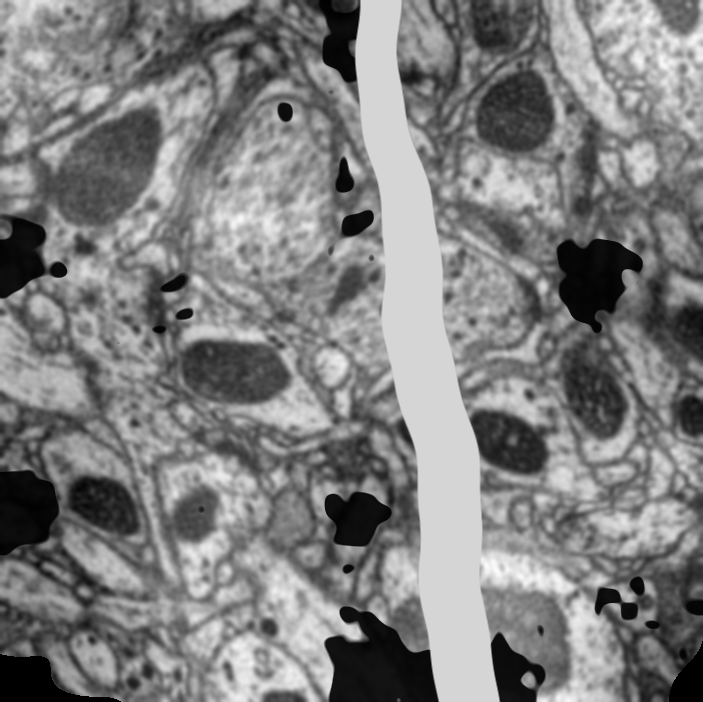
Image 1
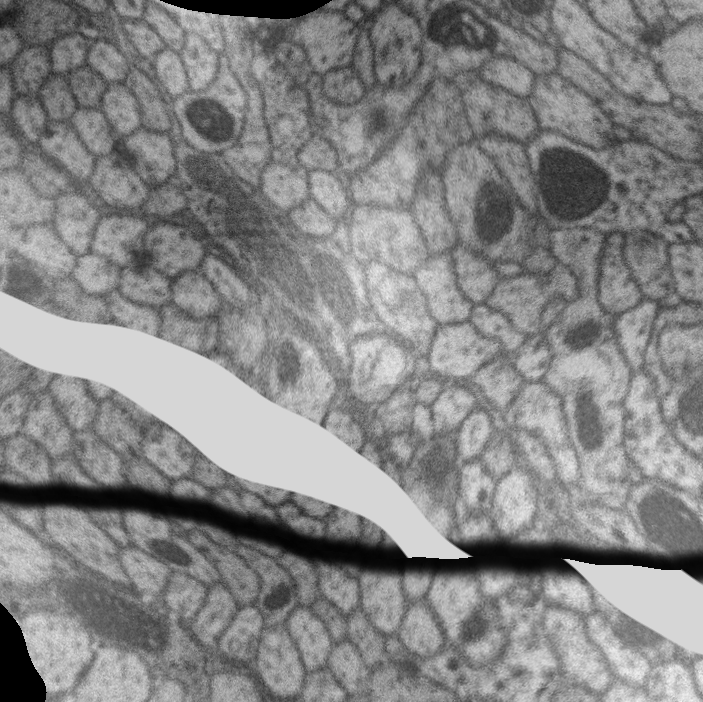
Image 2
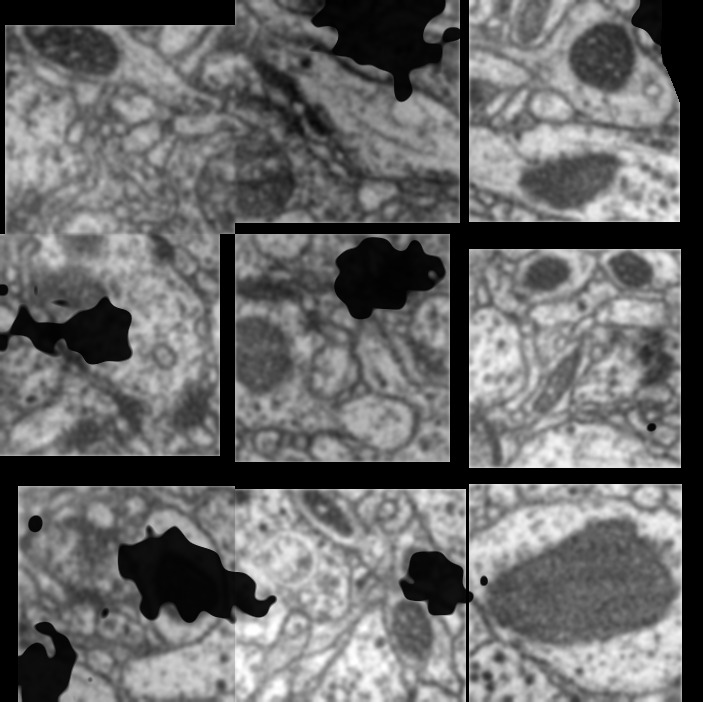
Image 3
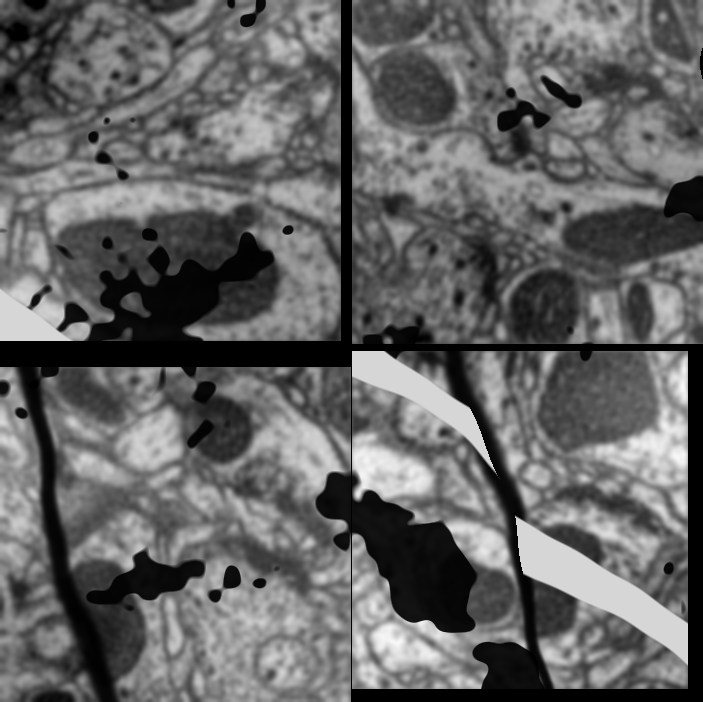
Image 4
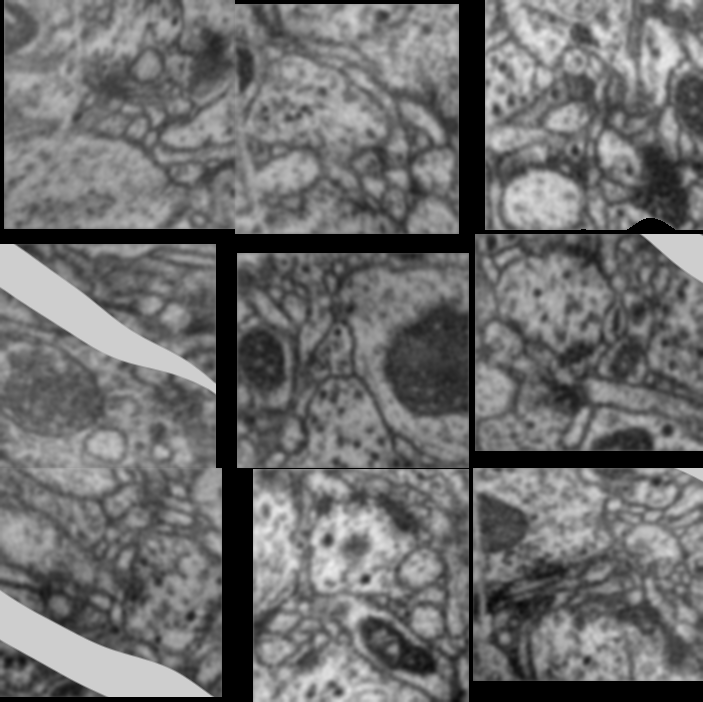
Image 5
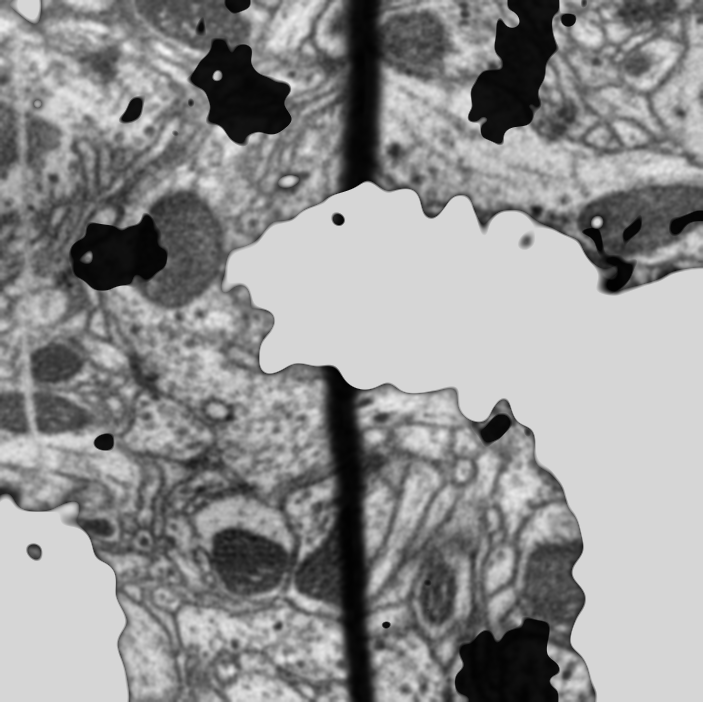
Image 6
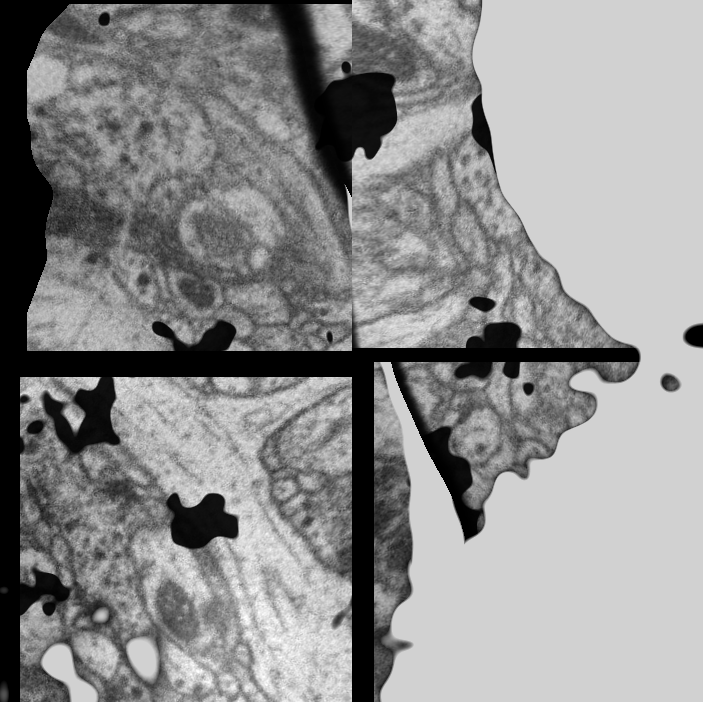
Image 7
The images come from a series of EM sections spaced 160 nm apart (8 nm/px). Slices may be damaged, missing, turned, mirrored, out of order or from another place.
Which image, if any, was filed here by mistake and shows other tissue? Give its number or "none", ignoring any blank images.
2

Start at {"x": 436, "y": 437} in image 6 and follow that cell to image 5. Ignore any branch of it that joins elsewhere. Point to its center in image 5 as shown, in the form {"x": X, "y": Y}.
{"x": 429, "y": 621}

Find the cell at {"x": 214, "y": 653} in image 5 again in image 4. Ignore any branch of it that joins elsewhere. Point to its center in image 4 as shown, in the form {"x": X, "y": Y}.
{"x": 548, "y": 308}

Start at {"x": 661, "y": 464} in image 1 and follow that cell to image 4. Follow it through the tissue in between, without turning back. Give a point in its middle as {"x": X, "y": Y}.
{"x": 286, "y": 53}

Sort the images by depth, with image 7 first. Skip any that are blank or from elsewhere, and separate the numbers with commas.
7, 1, 4, 6, 3, 5

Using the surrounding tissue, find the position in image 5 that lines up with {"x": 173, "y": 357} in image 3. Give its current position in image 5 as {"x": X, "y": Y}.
{"x": 262, "y": 575}

